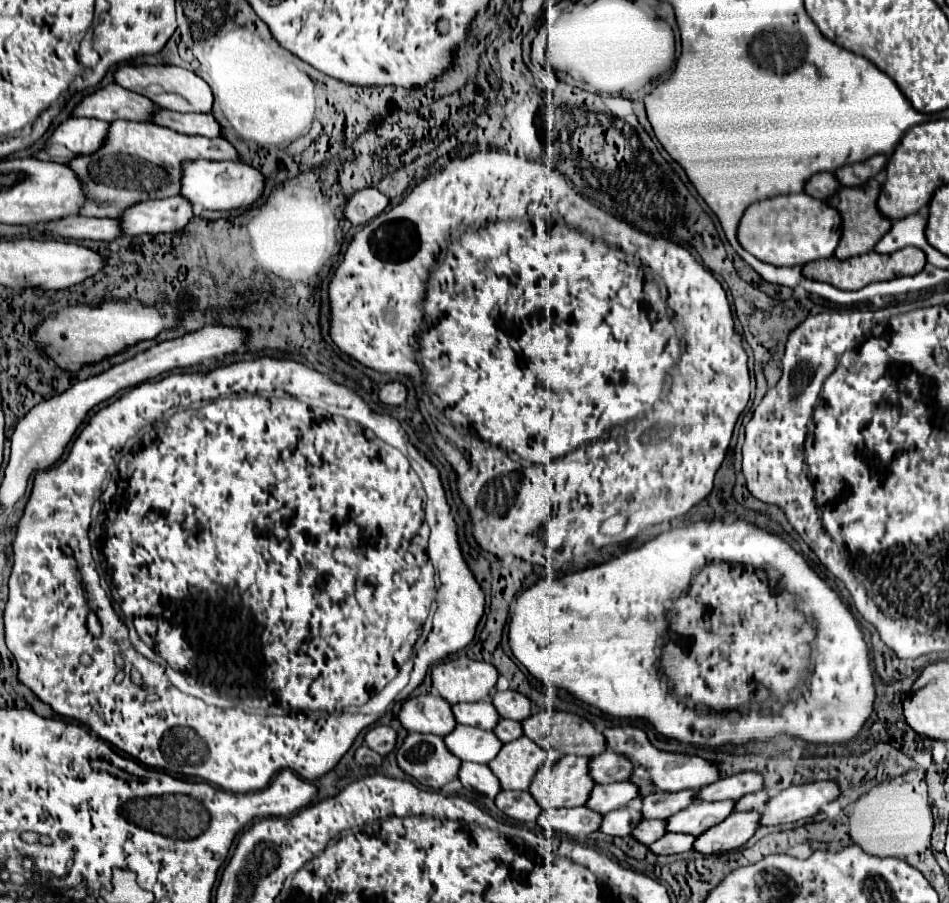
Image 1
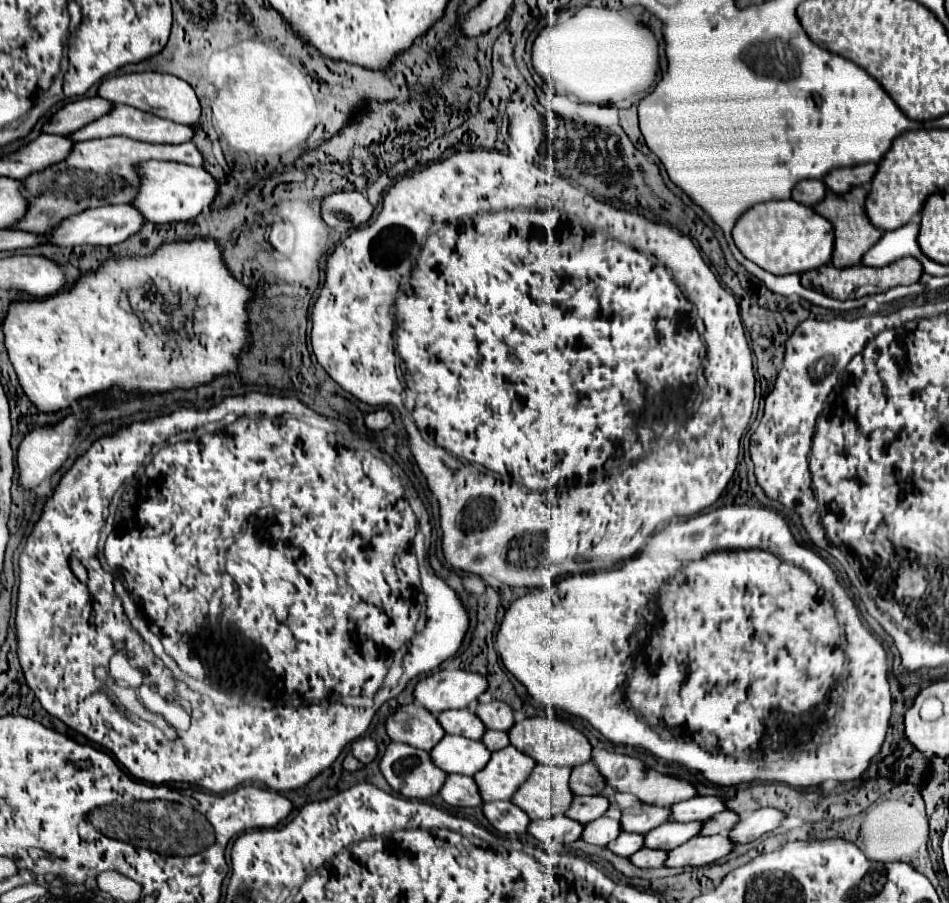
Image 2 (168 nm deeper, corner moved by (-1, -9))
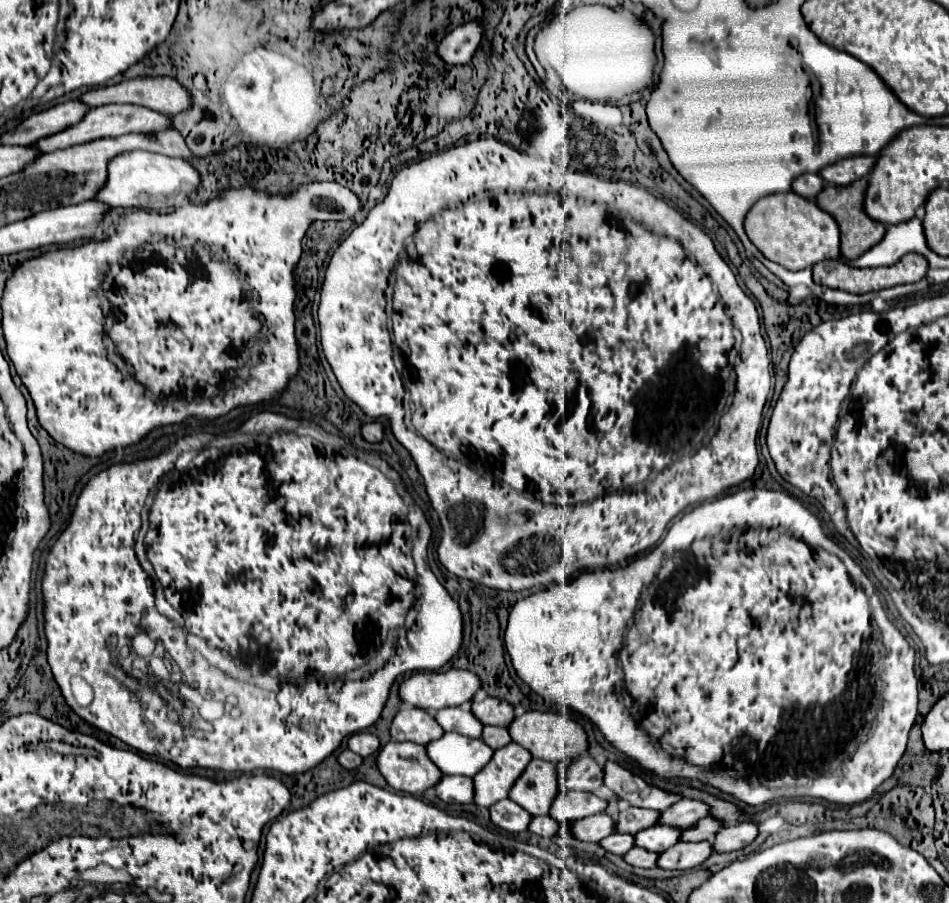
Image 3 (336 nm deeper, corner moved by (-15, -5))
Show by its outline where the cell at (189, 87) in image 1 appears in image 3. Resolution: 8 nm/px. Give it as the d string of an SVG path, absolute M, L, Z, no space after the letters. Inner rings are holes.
M142 77L142 79L122 81L112 87L100 87L100 89L86 91L80 97L80 101L88 107L100 107L100 105L110 105L110 103L130 103L130 105L142 105L142 107L148 107L152 111L166 113L166 115L176 115L176 113L188 109L192 103L190 93L172 77Z

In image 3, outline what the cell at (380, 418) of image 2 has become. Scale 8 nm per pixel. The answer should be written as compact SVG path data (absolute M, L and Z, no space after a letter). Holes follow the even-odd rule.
M366 423L362 427L362 439L368 441L368 443L380 443L384 437L384 431L382 431L382 425L380 423Z

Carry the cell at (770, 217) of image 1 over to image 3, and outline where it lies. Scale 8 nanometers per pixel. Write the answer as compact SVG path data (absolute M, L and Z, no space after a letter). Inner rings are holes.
M794 191L776 193L752 205L744 221L746 235L762 251L762 255L790 271L812 267L818 261L840 257L840 229L838 223L822 211L814 201L796 195Z

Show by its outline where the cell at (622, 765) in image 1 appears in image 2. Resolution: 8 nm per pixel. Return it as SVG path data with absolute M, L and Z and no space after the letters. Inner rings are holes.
M588 761L572 769L570 789L574 795L594 795L594 793L600 793L604 785L606 785L606 779L602 779L598 767L594 767L594 761Z

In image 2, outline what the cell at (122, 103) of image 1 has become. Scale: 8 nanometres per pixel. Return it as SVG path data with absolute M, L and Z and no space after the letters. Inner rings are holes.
M86 97L86 99L78 99L72 101L68 105L64 105L44 127L44 133L56 133L56 135L70 135L74 131L78 131L80 127L100 119L102 115L106 115L114 105L108 99L102 97Z

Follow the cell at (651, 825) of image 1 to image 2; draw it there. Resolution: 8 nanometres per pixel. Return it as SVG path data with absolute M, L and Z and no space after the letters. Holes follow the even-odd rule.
M622 833L618 839L614 839L614 843L608 843L608 849L614 851L616 855L622 855L622 857L634 855L634 851L642 849L642 835Z

